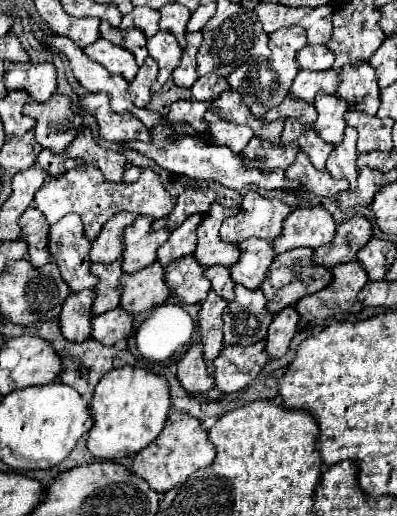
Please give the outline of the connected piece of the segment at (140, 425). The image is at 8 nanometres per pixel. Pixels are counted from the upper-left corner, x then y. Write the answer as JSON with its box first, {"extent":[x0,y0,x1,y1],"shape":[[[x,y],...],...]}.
{"extent":[88,367,170,461],"shape":[[[118,367],[108,371],[94,389],[90,401],[94,427],[88,437],[88,451],[98,459],[118,461],[148,447],[164,429],[170,411],[170,389],[164,377],[140,367]]]}

